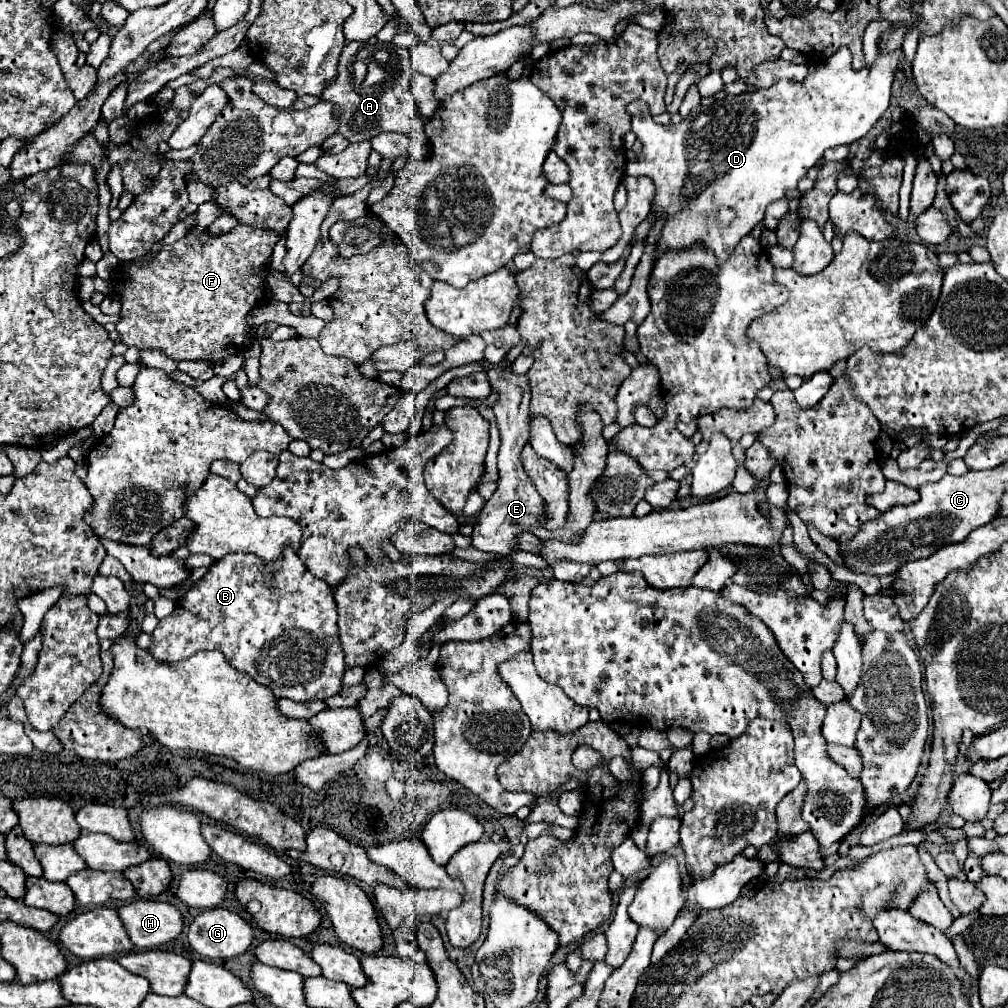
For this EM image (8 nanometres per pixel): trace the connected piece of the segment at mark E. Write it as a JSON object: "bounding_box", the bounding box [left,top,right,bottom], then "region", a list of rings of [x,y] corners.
{"bounding_box":[471,369,543,553],"region":[[[489,369],[487,373],[493,391],[497,393],[497,401],[493,412],[497,417],[497,427],[501,431],[501,449],[497,457],[499,465],[499,483],[491,501],[487,501],[485,509],[475,521],[471,533],[471,547],[479,551],[491,553],[513,553],[515,537],[521,531],[527,531],[533,525],[541,525],[539,517],[543,515],[543,499],[533,487],[531,479],[525,475],[521,465],[521,449],[529,441],[529,404],[531,391],[527,375],[515,375],[511,369]]]}

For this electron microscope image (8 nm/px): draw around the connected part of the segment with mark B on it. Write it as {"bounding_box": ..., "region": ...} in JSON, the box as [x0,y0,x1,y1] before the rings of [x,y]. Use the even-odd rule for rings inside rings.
{"bounding_box":[147,547,345,701],"region":[[[285,547],[283,551],[283,559],[279,559],[277,563],[263,563],[261,559],[257,559],[255,555],[243,555],[243,553],[231,553],[231,555],[225,555],[223,559],[219,559],[211,571],[195,581],[189,591],[177,599],[177,605],[175,605],[175,611],[161,619],[159,625],[155,627],[155,631],[151,633],[151,645],[147,647],[147,651],[161,663],[177,663],[177,661],[183,661],[191,655],[195,655],[197,651],[205,651],[205,649],[215,649],[215,651],[221,651],[225,655],[225,659],[237,669],[237,671],[243,671],[247,673],[251,679],[255,679],[259,685],[265,685],[269,687],[277,699],[285,697],[285,699],[291,699],[291,701],[313,701],[313,699],[319,699],[319,701],[325,701],[333,695],[337,695],[341,691],[341,675],[345,673],[345,665],[343,665],[343,651],[341,651],[341,643],[339,643],[339,633],[337,633],[337,607],[335,607],[335,601],[333,601],[333,593],[331,593],[331,587],[325,583],[325,581],[319,581],[317,577],[313,577],[307,567],[303,565],[303,561],[299,559],[299,555],[291,549],[291,547]]]}

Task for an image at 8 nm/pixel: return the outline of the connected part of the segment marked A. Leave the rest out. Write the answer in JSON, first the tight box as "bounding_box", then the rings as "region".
{"bounding_box":[323,37,429,159],"region":[[[377,37],[367,41],[347,43],[341,51],[337,77],[325,87],[323,99],[339,107],[339,135],[349,143],[373,139],[383,131],[407,133],[411,139],[411,159],[425,159],[429,155],[429,141],[423,123],[417,117],[417,105],[409,93],[409,81],[415,73],[409,49],[383,43]]]}

